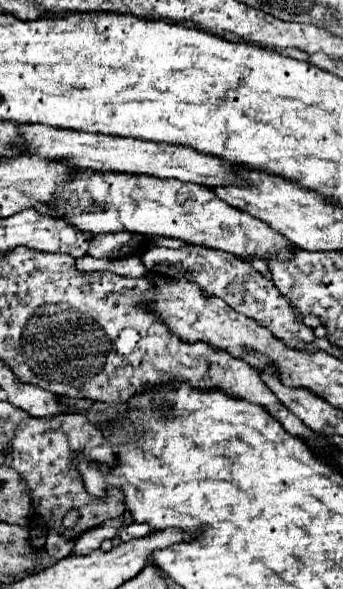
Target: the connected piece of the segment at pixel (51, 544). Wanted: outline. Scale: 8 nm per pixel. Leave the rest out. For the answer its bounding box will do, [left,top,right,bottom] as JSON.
[44,531,72,559]

